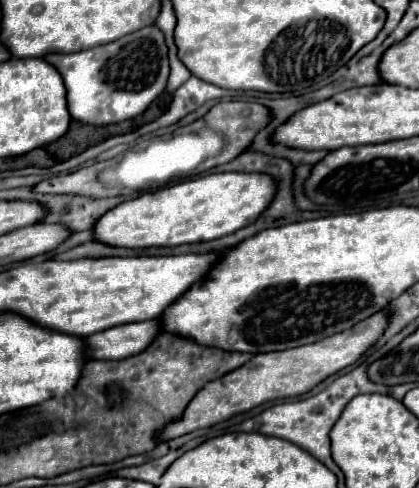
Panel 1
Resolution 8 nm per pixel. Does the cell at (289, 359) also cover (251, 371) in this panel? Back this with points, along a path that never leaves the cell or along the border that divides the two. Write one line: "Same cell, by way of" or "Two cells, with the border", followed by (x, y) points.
Same cell, by way of (255, 375)

